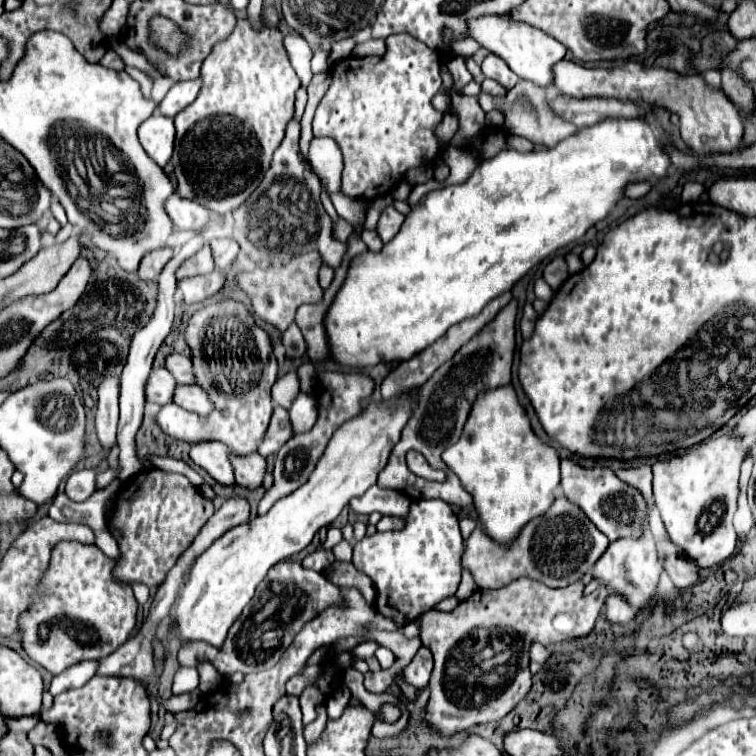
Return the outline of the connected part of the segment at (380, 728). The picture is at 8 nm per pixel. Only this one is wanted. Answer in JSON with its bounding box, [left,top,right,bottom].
[372,705,409,739]

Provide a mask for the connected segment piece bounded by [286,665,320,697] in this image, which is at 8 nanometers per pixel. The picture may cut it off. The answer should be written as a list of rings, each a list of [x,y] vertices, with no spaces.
[[[308,665],[308,667],[306,667],[302,673],[300,673],[300,675],[292,677],[292,679],[288,681],[288,685],[286,685],[288,695],[300,697],[302,689],[306,687],[306,681],[310,681],[310,677],[314,677],[314,673],[318,673],[318,669],[320,669],[320,665]]]

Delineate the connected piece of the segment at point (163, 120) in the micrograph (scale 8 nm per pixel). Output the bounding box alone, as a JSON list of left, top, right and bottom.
[138,111,176,167]

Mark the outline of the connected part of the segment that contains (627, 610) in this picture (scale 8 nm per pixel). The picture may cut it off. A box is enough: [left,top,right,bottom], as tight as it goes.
[604,595,636,623]

